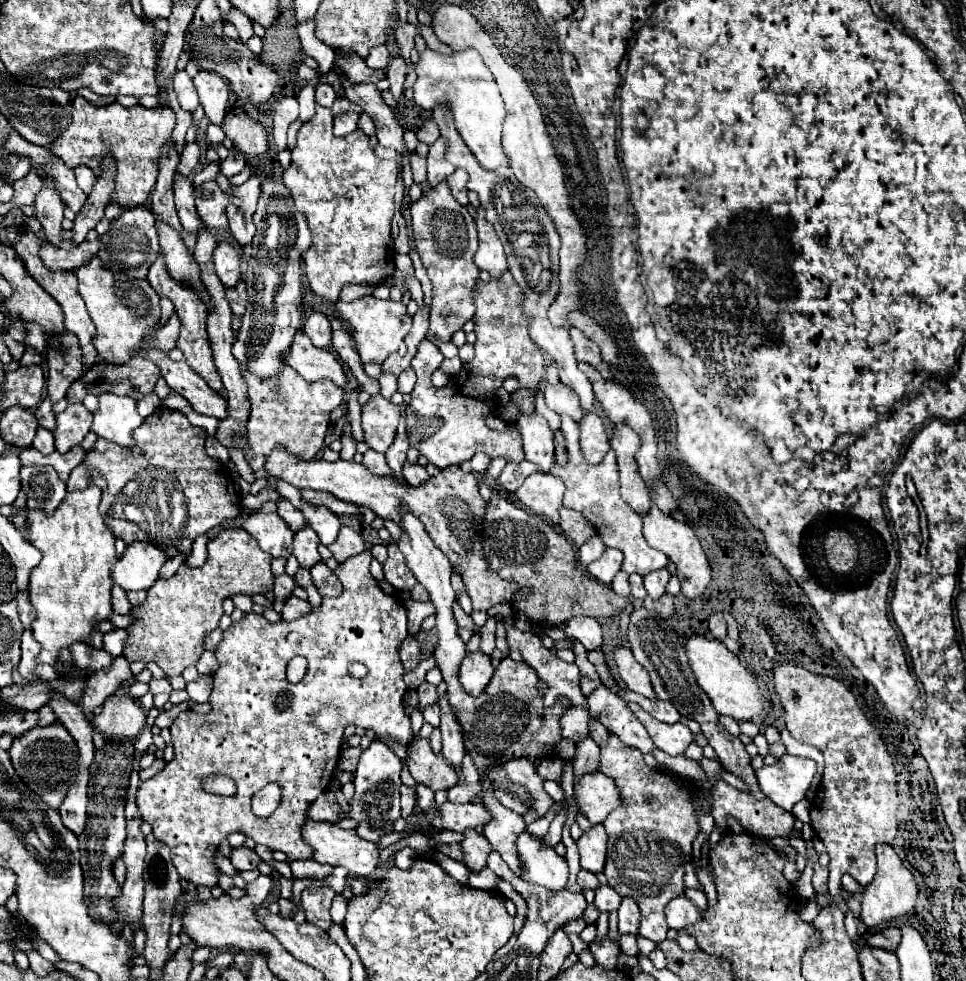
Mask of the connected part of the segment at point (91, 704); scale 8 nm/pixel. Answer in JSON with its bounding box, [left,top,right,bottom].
[78,658,134,714]

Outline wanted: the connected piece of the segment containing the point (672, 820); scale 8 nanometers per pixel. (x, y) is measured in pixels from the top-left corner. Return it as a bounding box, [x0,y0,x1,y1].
[600,734,722,942]

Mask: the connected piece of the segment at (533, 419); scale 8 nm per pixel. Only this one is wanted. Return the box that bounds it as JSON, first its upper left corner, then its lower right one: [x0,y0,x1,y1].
[516,414,554,472]

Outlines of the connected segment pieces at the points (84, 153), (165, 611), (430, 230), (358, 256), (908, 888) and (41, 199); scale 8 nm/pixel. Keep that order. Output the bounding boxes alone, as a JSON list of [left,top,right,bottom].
[[50,96,176,208],[124,528,274,676],[412,182,480,342],[282,106,396,302],[862,844,916,928],[34,188,64,244]]

